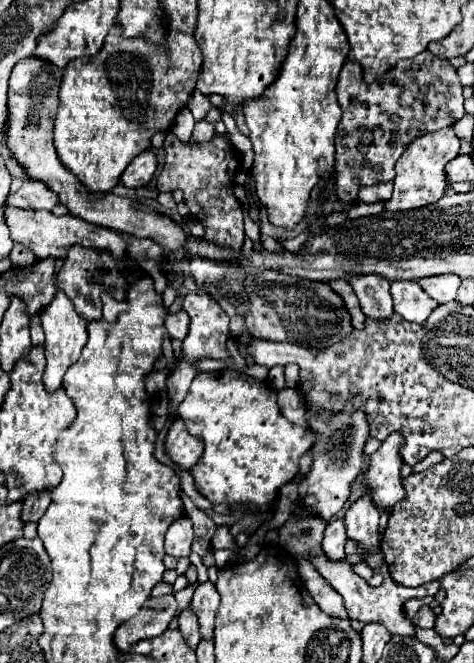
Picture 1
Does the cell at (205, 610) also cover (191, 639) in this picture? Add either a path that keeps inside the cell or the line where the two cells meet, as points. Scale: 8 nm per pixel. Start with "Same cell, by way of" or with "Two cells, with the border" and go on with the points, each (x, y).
Two cells, with the border (192, 603), (191, 608), (193, 609), (193, 612), (197, 614), (202, 638)

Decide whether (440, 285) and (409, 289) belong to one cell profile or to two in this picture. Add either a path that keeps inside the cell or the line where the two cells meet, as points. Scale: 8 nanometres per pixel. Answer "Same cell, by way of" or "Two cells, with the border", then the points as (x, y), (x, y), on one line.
Two cells, with the border (418, 281), (423, 290), (430, 297), (437, 300), (440, 305)

